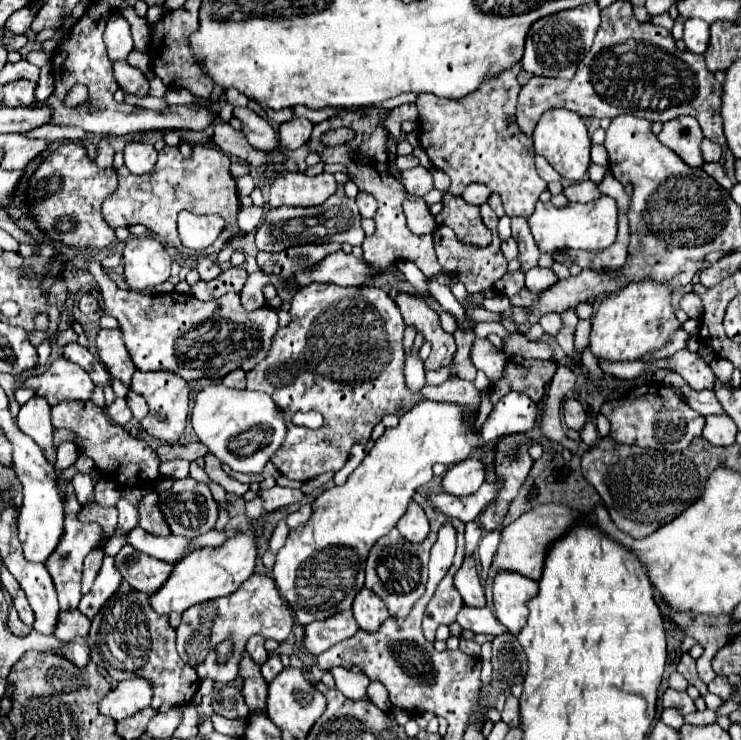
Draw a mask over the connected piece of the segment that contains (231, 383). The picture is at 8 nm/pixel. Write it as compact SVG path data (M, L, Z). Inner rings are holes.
M232 371L228 377L224 377L220 381L226 387L236 387L236 389L244 389L246 387L246 373L244 371Z

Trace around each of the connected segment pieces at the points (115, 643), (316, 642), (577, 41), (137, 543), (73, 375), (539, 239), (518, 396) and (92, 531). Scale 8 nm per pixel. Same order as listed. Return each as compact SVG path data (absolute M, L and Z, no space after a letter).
M122 581L114 597L92 619L88 647L92 661L100 669L106 669L114 681L124 681L130 677L148 679L154 687L152 707L158 709L164 701L170 705L188 705L200 683L194 669L176 653L174 639L176 633L168 625L168 617L156 615L148 605L148 595L134 591L126 581Z
M342 611L338 615L332 615L330 619L322 619L306 625L302 645L308 653L320 655L332 645L352 637L356 631L358 631L358 625L352 617L352 611Z
M596 3L558 11L554 15L546 15L538 19L528 31L528 37L524 43L522 67L526 71L532 71L534 75L572 79L576 73L578 61L582 61L586 51L592 47L592 39L598 31L598 25L600 25L600 9Z
M134 527L126 535L126 543L132 545L136 551L142 551L150 557L160 559L160 561L178 563L184 555L190 553L192 539L182 539L182 535L156 537L156 535L150 535L150 533L142 531L142 527Z
M60 357L52 361L42 375L26 379L22 387L34 389L36 397L44 397L48 405L54 407L56 403L62 403L66 399L88 401L94 383L82 367Z
M602 195L590 203L568 203L562 209L554 207L550 201L548 203L538 201L534 213L528 217L528 225L540 251L550 251L550 253L562 249L596 251L596 249L610 247L616 241L618 203L608 195Z
M512 391L494 405L480 433L484 443L490 443L502 435L526 433L536 425L538 425L538 405L525 393Z
M72 483L58 485L58 493L62 495L62 507L66 507L66 523L64 523L64 533L62 533L62 539L60 539L58 547L52 551L50 559L46 559L44 565L46 565L46 569L48 569L48 573L52 575L52 581L54 581L54 585L56 585L60 609L72 611L72 609L78 607L78 601L80 601L80 597L82 597L82 593L80 593L82 561L84 561L84 557L86 557L92 549L98 549L108 537L106 537L106 533L102 531L102 527L98 527L96 523L84 523L84 521L80 519L82 505L80 505L78 499L76 499L76 493L74 493Z

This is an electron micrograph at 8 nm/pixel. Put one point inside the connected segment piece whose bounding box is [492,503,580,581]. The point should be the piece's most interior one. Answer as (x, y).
(524, 541)

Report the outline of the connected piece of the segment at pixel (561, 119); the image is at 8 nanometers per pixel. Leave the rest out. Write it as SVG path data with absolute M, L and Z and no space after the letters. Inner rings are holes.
M554 109L554 111L546 111L546 115L542 115L542 119L536 123L534 133L534 151L536 155L546 157L546 161L564 177L564 179L572 179L578 181L584 177L588 165L590 165L590 137L584 125L584 119L580 115L576 115L574 111L566 111L566 109Z

